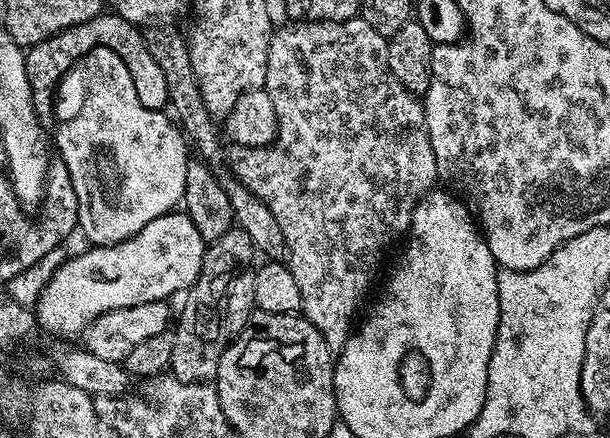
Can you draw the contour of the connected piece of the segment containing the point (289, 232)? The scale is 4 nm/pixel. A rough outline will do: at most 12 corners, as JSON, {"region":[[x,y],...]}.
{"region":[[363,18],[274,31],[228,145],[333,352],[439,173]]}

